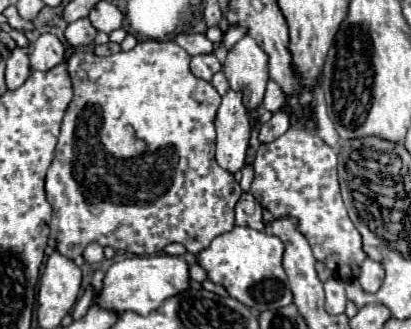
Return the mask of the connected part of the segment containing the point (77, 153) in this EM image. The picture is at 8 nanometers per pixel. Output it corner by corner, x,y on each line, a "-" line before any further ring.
143,41
137,43
131,51
119,51
109,57
97,57
89,51
75,51
67,59
67,71
73,83
73,101
65,111
59,141
55,147
55,159
45,179
47,201
53,207
53,219
49,223
49,247
69,259
75,259
89,243
99,243
103,247
109,245
115,251
129,251
135,255
157,255
169,243
181,243
189,253
199,255
203,249
207,249
207,245
211,245
215,237
219,237
219,233
227,233
235,227
235,203
239,201
243,191
235,177
221,169
215,161
215,115
221,95
209,81
203,81
191,73
189,61
191,55
173,41

